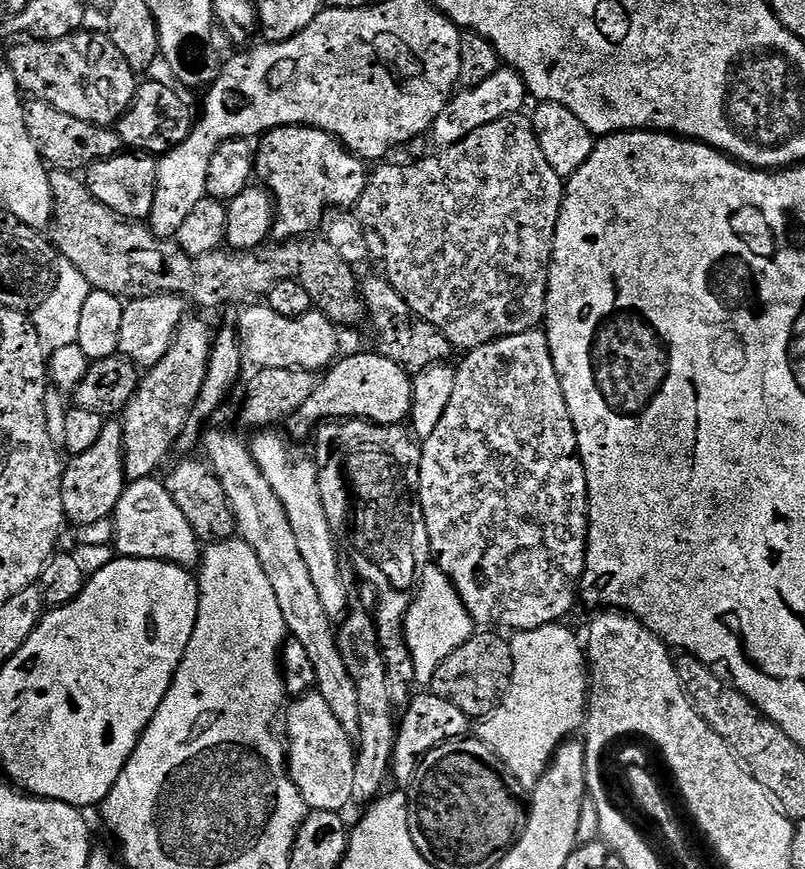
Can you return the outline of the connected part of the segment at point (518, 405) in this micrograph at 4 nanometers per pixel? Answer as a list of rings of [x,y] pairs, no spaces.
[[[533,330],[530,332],[523,332],[514,336],[507,336],[501,340],[490,342],[481,348],[473,348],[467,353],[468,356],[460,364],[460,369],[457,367],[454,372],[454,379],[452,382],[452,393],[450,394],[450,402],[446,406],[446,410],[442,414],[442,422],[438,422],[438,427],[434,429],[434,434],[430,434],[428,440],[423,441],[420,448],[420,463],[418,465],[418,504],[432,504],[432,500],[440,500],[440,496],[492,496],[492,492],[496,492],[501,496],[504,492],[516,492],[516,496],[576,496],[576,504],[588,504],[588,487],[586,486],[586,476],[584,474],[584,467],[580,461],[576,450],[576,431],[572,425],[570,418],[570,410],[566,406],[566,398],[562,394],[562,386],[558,382],[558,374],[554,370],[554,362],[550,354],[550,346],[548,345],[548,337],[543,331]]]

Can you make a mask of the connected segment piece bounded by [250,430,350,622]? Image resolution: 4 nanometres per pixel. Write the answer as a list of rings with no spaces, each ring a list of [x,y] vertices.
[[[264,430],[259,433],[260,437],[257,438],[256,445],[253,443],[250,448],[252,457],[262,470],[266,482],[270,482],[278,502],[282,502],[289,520],[292,521],[298,550],[302,550],[302,558],[306,562],[310,582],[314,584],[314,590],[317,591],[318,602],[322,604],[322,610],[326,612],[330,621],[343,621],[350,608],[348,588],[344,585],[343,574],[340,573],[341,557],[338,555],[336,537],[330,530],[326,510],[320,501],[317,465],[311,459],[308,459],[309,461],[288,460],[279,438],[272,432],[275,431]]]

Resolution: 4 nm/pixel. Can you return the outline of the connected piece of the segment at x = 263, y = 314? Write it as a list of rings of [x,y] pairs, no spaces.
[[[267,305],[246,309],[238,322],[240,347],[255,369],[294,369],[320,372],[331,367],[337,359],[337,327],[318,310],[310,310],[300,317],[278,315]]]

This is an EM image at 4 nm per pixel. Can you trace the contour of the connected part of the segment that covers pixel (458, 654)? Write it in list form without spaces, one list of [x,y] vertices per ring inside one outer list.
[[[484,630],[479,634],[473,634],[464,644],[458,646],[453,653],[449,654],[442,663],[434,670],[433,678],[430,683],[431,695],[442,698],[446,702],[450,702],[450,706],[458,706],[458,710],[462,710],[462,714],[466,714],[470,718],[483,718],[492,709],[500,703],[509,680],[512,678],[512,645],[507,639],[503,640],[503,635],[497,634],[492,630]]]

